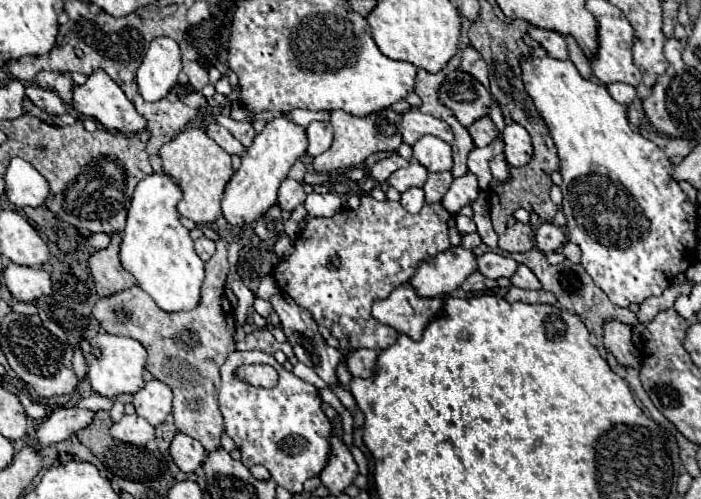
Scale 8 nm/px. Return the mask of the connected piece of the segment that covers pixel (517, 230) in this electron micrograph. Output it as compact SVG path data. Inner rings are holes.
M516 222L514 226L506 228L502 236L498 236L498 246L506 252L528 252L534 246L532 226Z

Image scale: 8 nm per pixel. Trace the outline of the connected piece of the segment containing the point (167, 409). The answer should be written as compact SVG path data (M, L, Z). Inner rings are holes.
M160 380L146 382L146 386L134 394L134 408L136 414L152 426L160 426L172 414L172 390Z

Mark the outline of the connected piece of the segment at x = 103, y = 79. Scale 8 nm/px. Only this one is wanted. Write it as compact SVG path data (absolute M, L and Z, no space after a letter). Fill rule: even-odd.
M94 70L82 86L72 88L72 108L84 116L96 118L110 132L116 130L122 134L136 134L146 128L146 120L136 112L134 104L126 98L122 88L104 70Z

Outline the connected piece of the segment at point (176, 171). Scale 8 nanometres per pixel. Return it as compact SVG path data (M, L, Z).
M188 128L160 148L160 158L164 172L176 178L184 192L184 198L178 204L180 216L186 216L202 226L216 222L222 216L220 202L224 196L224 188L234 174L230 154L224 148L220 148L204 130Z

